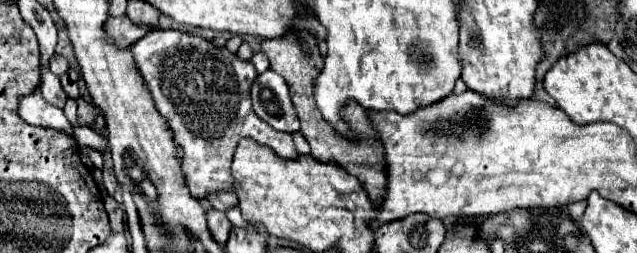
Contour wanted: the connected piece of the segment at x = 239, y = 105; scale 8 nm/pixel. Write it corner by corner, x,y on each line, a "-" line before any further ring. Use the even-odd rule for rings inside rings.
175,29
149,31
143,39
133,43
129,47
129,51
133,53
135,67
141,73
141,77
155,101
157,111
167,119
169,127
173,129
175,141
183,147
181,167
183,167
183,175
185,175
185,185
193,197
205,197
211,191
231,191
231,173
229,173
231,157
233,157
237,141
241,141
243,137
253,137
257,143
269,145
285,159
297,157
291,135
271,129
265,121
261,121
255,115
255,111
251,107
249,89
257,77
251,61
243,61
237,55
227,53
225,47
213,47
207,39
187,35
187,33
175,31

